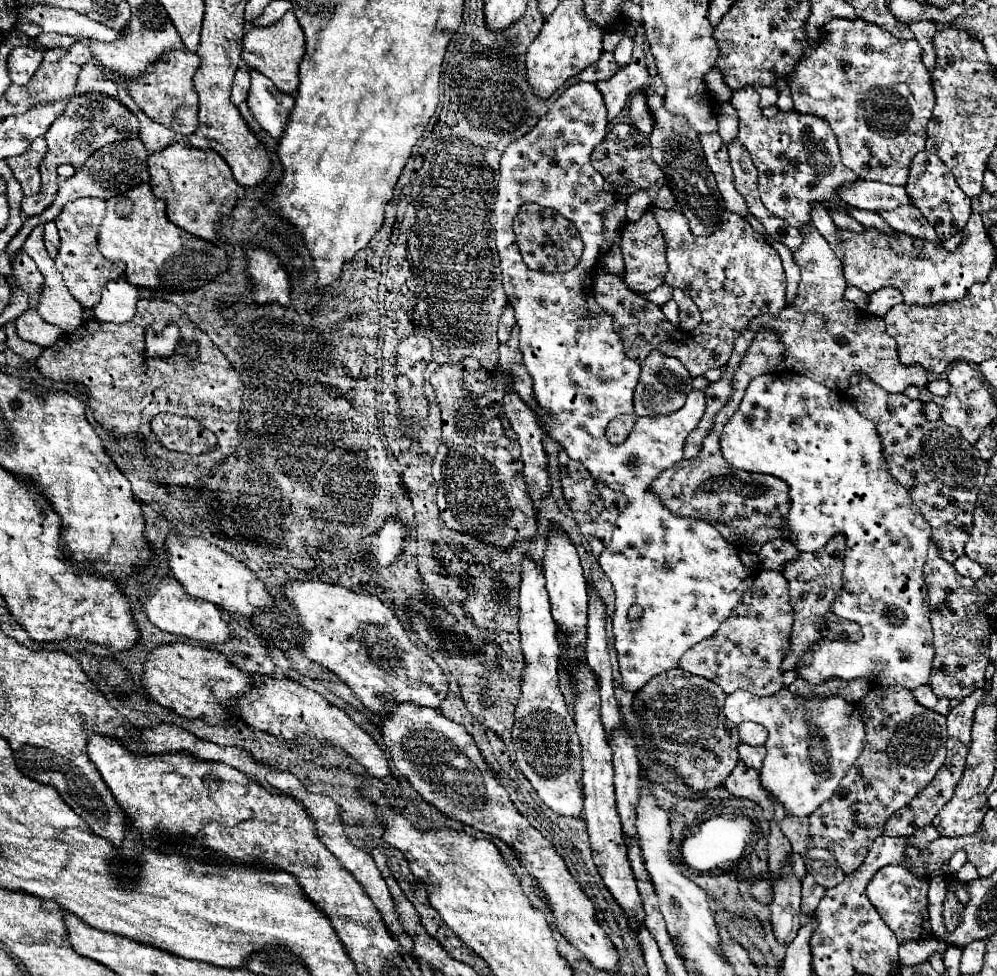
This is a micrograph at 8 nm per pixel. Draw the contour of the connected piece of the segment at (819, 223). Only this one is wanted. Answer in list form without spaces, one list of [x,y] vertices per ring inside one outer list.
[[[813,205],[813,225],[829,241],[831,247],[837,247],[841,243],[839,227],[833,223],[833,219],[831,219],[829,211],[825,209],[825,205]]]

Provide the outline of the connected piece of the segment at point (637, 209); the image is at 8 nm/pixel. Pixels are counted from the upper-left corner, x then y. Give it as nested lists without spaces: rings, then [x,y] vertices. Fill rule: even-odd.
[[[633,193],[633,197],[627,199],[627,219],[637,221],[647,211],[649,205],[651,205],[651,201],[649,201],[647,193]]]

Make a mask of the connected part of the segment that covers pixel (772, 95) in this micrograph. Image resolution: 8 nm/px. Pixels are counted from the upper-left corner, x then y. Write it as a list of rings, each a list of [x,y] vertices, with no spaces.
[[[757,87],[757,91],[759,91],[759,95],[761,95],[761,101],[759,101],[761,109],[771,107],[771,105],[777,103],[777,95],[779,95],[779,93],[777,93],[775,89],[761,89],[761,87]]]

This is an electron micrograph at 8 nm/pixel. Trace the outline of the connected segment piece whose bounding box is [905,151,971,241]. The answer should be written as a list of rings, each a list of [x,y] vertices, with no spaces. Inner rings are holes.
[[[921,151],[913,157],[913,165],[911,165],[909,181],[907,181],[905,189],[909,195],[913,195],[913,201],[917,201],[915,207],[935,227],[937,237],[941,237],[941,241],[953,237],[959,229],[965,227],[967,219],[971,217],[971,199],[957,187],[955,176],[951,170],[941,159],[937,159],[937,155],[929,153],[929,151]]]

